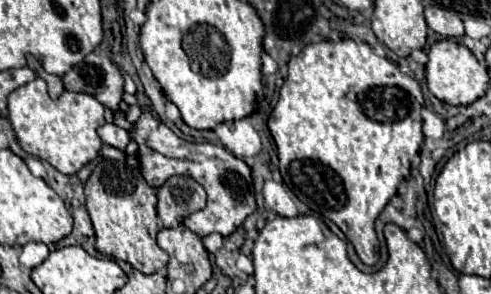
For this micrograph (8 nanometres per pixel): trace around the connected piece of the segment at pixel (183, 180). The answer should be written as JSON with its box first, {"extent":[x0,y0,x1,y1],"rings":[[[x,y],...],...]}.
{"extent":[158,175,206,227],"rings":[[[174,175],[158,189],[158,217],[164,227],[178,227],[188,215],[206,207],[206,191],[192,177]]]}

